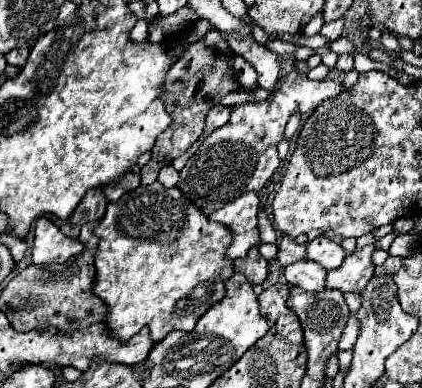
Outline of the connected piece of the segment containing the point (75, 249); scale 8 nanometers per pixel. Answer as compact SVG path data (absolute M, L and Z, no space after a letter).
M39 217L35 225L35 245L33 245L33 263L49 265L49 263L65 263L69 257L81 253L85 247L79 239L69 239L61 233L57 225L53 225L47 217Z

